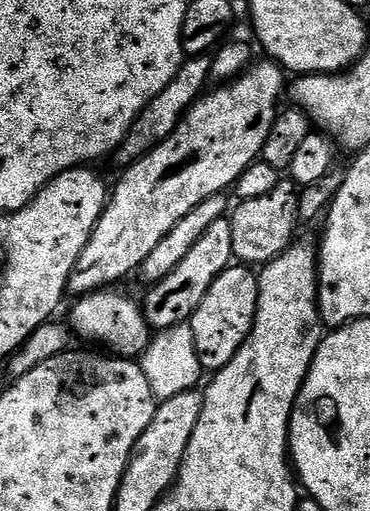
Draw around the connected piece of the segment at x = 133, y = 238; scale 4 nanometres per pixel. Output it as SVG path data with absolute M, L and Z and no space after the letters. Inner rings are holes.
M264 60L254 61L252 65L241 71L236 79L228 84L218 85L218 90L210 89L208 93L197 99L197 103L186 112L185 117L175 128L175 132L159 148L155 148L143 160L124 167L117 187L112 187L108 195L105 209L93 230L91 240L83 248L75 268L69 273L68 293L73 296L91 294L94 290L116 287L129 273L140 271L143 260L151 256L159 240L187 216L194 208L199 208L203 200L211 200L224 195L243 176L243 172L252 162L261 157L263 144L267 144L267 132L271 132L271 124L275 124L279 113L277 97L285 86L286 71L276 62Z

